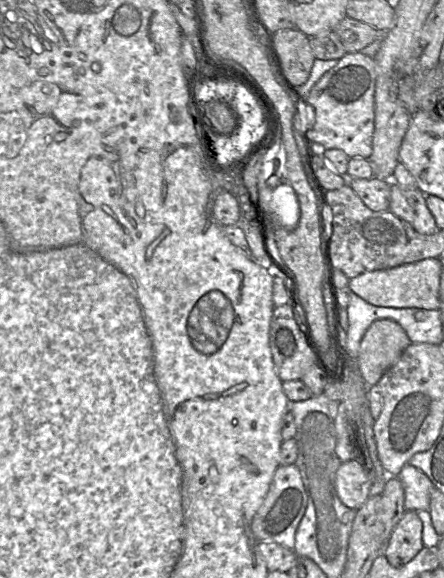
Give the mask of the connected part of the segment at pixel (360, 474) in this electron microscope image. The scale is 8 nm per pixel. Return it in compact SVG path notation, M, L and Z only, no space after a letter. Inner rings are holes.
M353 459L340 465L336 473L336 492L347 507L358 510L371 496L374 480L362 464Z

